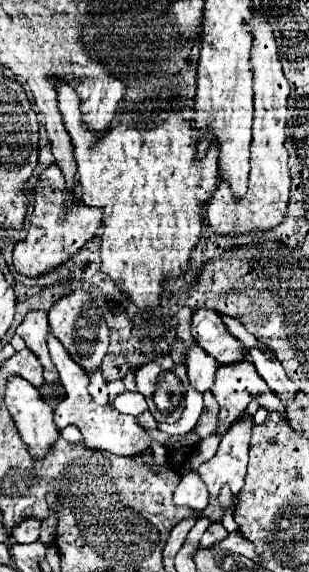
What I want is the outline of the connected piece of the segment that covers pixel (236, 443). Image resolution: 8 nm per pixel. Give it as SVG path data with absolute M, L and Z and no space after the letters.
M238 419L236 423L232 423L232 427L228 429L228 433L222 437L220 441L220 447L218 447L218 453L204 465L200 465L198 473L202 477L202 481L206 483L208 487L208 493L210 493L210 501L206 505L204 511L200 511L202 517L208 517L210 523L220 523L222 517L224 517L224 507L220 507L220 501L218 501L218 495L220 495L220 489L224 485L230 487L232 491L232 501L234 501L234 507L238 503L238 495L244 487L244 475L246 475L246 465L248 465L248 443L250 443L250 437L252 437L252 419Z

